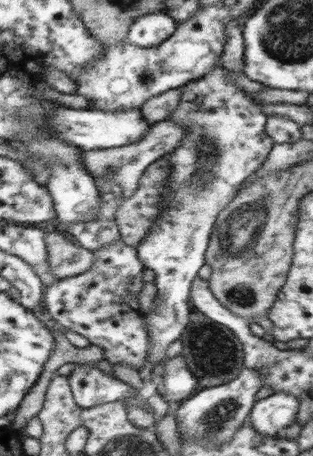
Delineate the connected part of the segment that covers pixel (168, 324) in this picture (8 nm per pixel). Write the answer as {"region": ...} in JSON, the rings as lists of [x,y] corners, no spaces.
{"region":[[[219,64],[204,77],[184,86],[181,103],[167,118],[176,121],[185,130],[185,137],[178,143],[176,149],[172,149],[168,155],[164,156],[172,165],[169,182],[163,190],[165,210],[151,226],[148,236],[136,248],[138,258],[144,266],[154,271],[154,283],[156,291],[158,291],[157,298],[154,299],[153,312],[144,314],[149,342],[151,342],[149,344],[151,349],[145,365],[139,368],[139,374],[145,383],[151,382],[154,367],[167,358],[167,346],[181,338],[185,326],[189,323],[191,282],[197,277],[198,270],[206,262],[205,254],[217,216],[238,194],[241,182],[262,166],[262,163],[268,158],[270,150],[274,147],[274,141],[265,131],[267,116],[259,109],[253,96],[236,85],[238,76],[240,73],[228,71],[222,64]]]}

